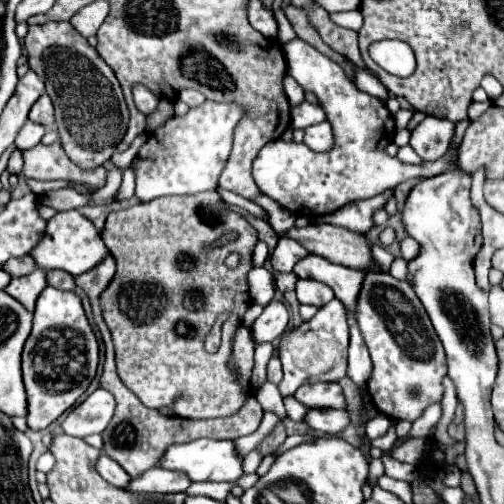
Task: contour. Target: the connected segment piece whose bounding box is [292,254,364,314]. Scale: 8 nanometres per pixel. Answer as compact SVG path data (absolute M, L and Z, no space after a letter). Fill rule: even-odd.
M306 256L304 260L300 260L294 270L292 270L298 278L314 279L318 282L328 284L336 298L352 312L356 314L356 302L358 302L358 294L362 288L362 280L364 274L360 270L354 268L346 268L342 264L334 264L322 256Z

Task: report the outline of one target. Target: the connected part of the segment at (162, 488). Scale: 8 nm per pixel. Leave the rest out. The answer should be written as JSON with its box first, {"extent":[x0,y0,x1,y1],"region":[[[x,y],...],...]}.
{"extent":[126,468,190,494],"region":[[[152,468],[148,472],[144,472],[138,478],[132,478],[132,482],[128,484],[126,490],[130,492],[160,492],[160,494],[168,494],[168,492],[186,492],[186,488],[190,486],[190,478],[186,478],[186,474],[178,474],[174,470],[162,470],[162,468]]]}

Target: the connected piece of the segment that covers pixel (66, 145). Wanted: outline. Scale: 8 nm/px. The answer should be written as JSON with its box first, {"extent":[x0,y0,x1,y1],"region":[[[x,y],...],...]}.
{"extent":[24,22,128,168],"region":[[[46,22],[42,26],[30,26],[24,46],[28,50],[30,68],[44,80],[46,94],[52,98],[56,108],[56,128],[60,134],[60,144],[66,156],[80,168],[96,168],[110,160],[116,152],[118,142],[124,138],[128,128],[128,108],[122,88],[112,72],[112,68],[100,58],[96,48],[92,48],[86,38],[82,38],[70,22]]]}

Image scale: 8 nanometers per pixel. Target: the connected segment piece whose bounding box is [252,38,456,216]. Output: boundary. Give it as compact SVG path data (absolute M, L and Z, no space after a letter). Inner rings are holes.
M294 38L284 46L284 56L287 74L304 90L318 96L334 130L336 144L326 154L312 152L306 144L286 144L282 140L270 142L260 150L252 165L253 178L260 192L274 198L280 206L294 214L302 212L304 216L332 214L346 206L346 202L374 198L404 180L438 176L454 162L456 148L450 148L440 160L422 162L420 166L402 164L398 158L384 154L384 148L394 136L394 120L382 100L360 92L336 62L320 54L316 48L310 48L300 38Z

